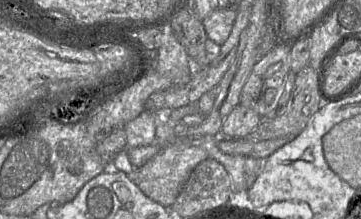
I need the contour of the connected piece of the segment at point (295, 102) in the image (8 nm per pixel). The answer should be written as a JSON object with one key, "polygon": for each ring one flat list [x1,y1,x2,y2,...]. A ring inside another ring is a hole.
{"polygon":[[308,65,295,74,295,87,282,114,277,114,273,119,263,119,260,116,261,122,257,129,244,138,222,137,221,133,216,137,217,145,223,152,234,156,266,159,286,142,299,135,323,103,320,81,316,80,315,69]]}

